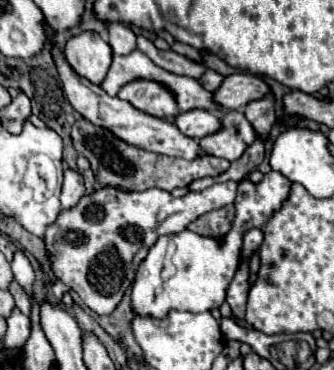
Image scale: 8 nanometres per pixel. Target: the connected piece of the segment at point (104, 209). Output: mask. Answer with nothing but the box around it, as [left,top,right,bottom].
[45,181,235,315]

